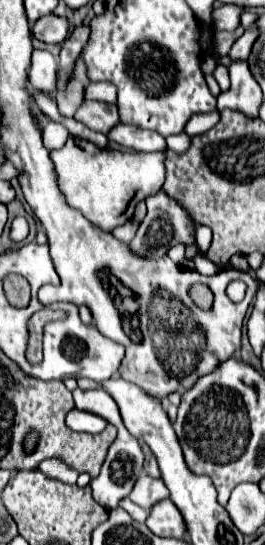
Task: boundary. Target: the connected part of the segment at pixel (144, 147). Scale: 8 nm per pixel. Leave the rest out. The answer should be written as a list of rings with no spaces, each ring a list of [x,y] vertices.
[[[116,124],[110,132],[108,132],[108,140],[124,146],[124,148],[132,148],[132,150],[140,150],[140,152],[156,152],[156,150],[166,150],[166,140],[158,134],[158,132],[148,132],[136,126],[128,126],[128,124]]]

